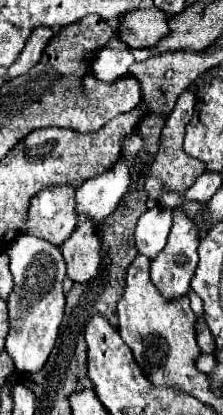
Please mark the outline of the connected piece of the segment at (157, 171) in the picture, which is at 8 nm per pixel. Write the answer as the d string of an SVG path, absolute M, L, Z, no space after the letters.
M187 90L185 94L179 96L173 112L167 116L163 132L161 132L161 142L159 142L159 150L157 156L153 160L153 166L147 172L147 180L145 180L145 190L149 194L149 198L157 200L159 194L163 192L177 192L183 194L203 172L205 172L205 164L201 164L199 160L187 156L183 152L183 136L185 136L185 126L189 124L191 116L195 110L195 94L191 90Z

